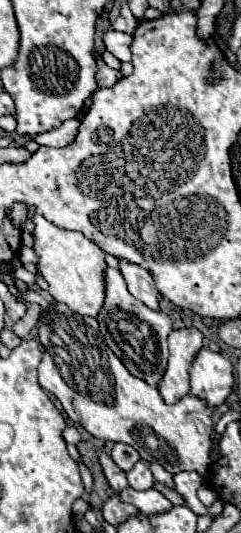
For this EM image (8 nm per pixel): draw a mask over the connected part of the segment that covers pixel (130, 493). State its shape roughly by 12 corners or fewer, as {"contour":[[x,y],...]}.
{"contour":[[154,488],[118,492],[122,502],[134,504],[144,516],[166,512],[172,504]]}

